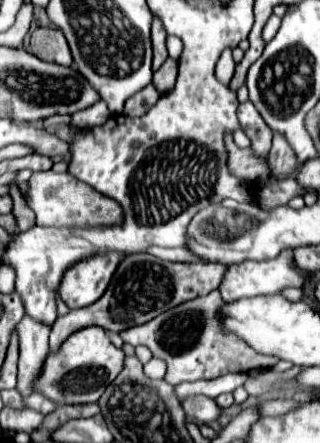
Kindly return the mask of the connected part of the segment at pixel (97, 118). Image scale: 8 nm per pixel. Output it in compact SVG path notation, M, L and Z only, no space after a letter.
M98 101L92 107L78 111L72 115L72 123L74 127L96 127L96 125L104 125L106 123L106 103Z

